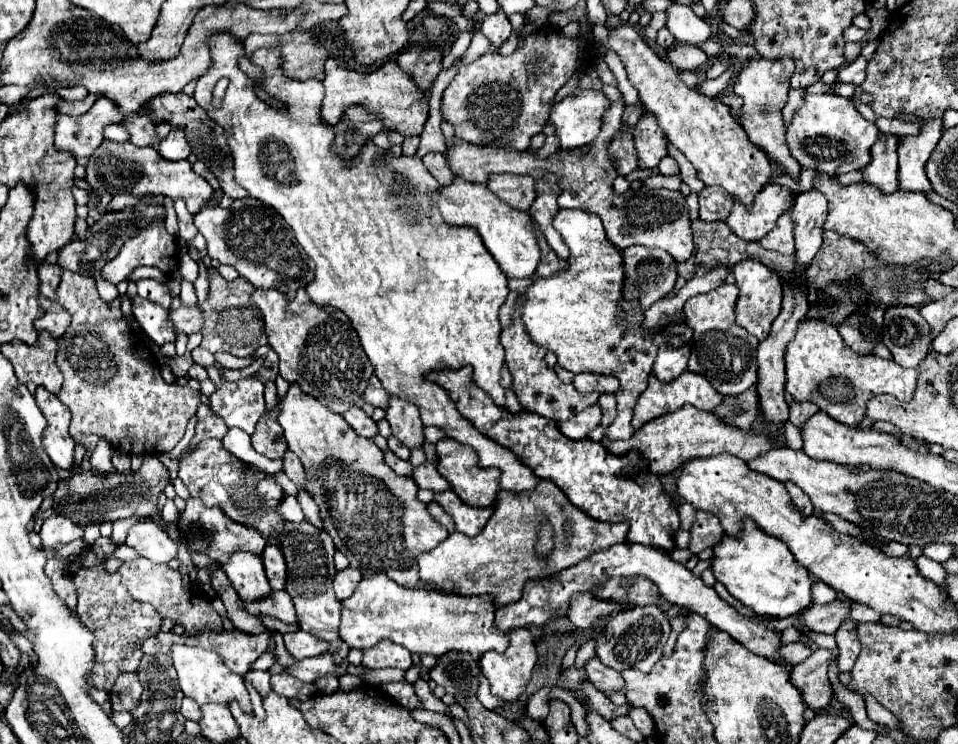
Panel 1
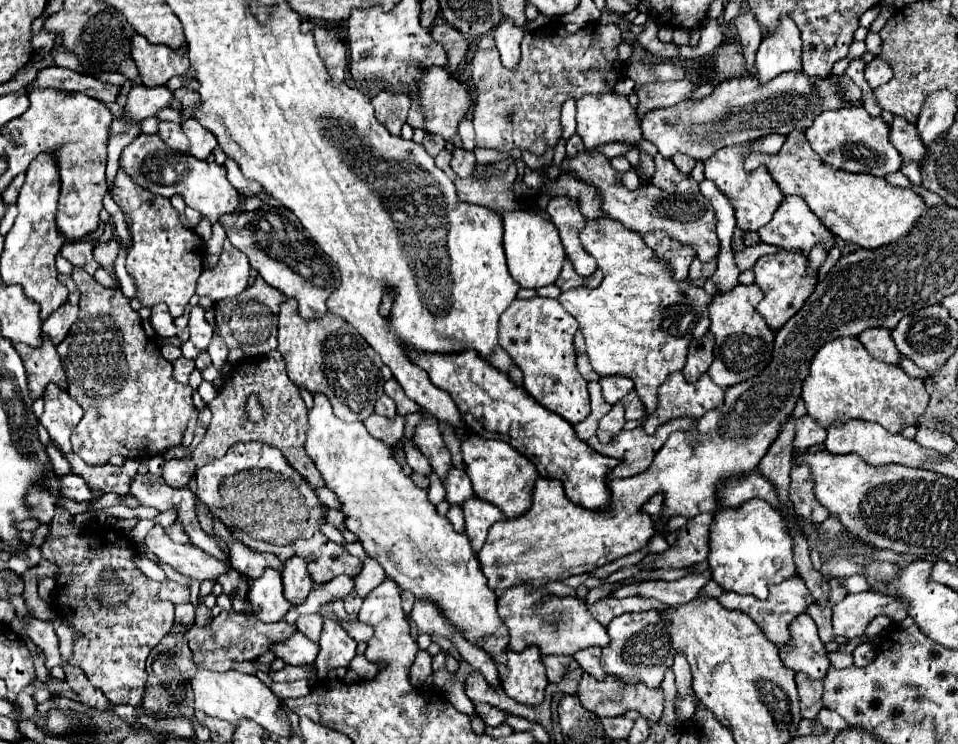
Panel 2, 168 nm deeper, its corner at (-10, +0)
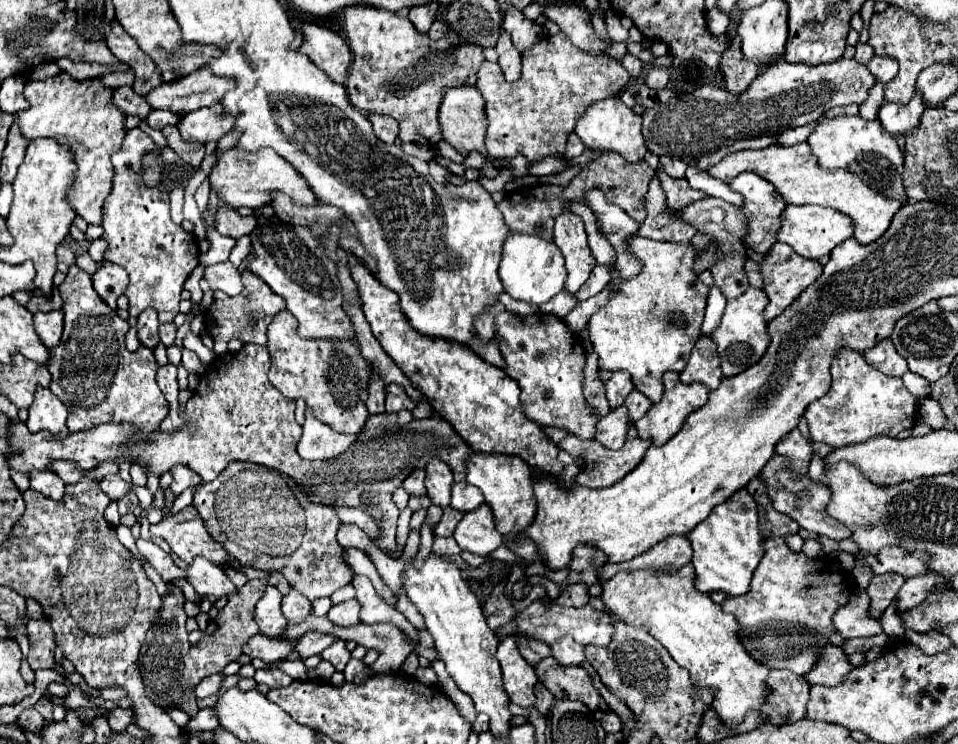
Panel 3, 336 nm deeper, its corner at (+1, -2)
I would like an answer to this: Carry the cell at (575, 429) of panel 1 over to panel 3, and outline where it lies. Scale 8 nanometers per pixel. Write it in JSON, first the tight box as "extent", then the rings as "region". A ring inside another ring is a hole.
{"extent":[595,406,629,450],"region":[[[619,406],[597,422],[595,440],[601,442],[605,448],[619,450],[627,438],[627,426],[629,426],[627,408]]]}

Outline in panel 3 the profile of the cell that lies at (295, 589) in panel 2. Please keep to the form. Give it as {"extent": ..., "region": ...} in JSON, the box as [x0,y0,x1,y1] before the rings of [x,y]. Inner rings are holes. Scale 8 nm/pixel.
{"extent":[281,588,311,622],"region":[[[291,588],[285,596],[283,596],[283,602],[281,602],[281,608],[283,608],[283,614],[287,620],[291,622],[301,622],[303,618],[307,618],[307,614],[311,612],[311,602],[295,588]]]}

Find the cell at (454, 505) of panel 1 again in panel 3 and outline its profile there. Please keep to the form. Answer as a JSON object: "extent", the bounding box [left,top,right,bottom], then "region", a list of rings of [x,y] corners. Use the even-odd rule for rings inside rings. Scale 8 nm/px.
{"extent":[453,504,503,556],"region":[[[487,504],[465,512],[455,528],[453,538],[461,550],[467,550],[475,556],[489,556],[489,552],[503,544],[503,536],[497,532],[491,508]]]}

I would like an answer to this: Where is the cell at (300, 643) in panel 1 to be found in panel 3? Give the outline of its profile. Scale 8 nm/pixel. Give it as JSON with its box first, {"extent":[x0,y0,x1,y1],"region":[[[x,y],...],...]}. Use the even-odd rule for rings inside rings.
{"extent":[243,634,293,664],"region":[[[265,634],[253,636],[247,646],[243,646],[243,654],[249,654],[251,658],[259,658],[267,664],[287,660],[287,656],[293,652],[293,644],[287,638],[269,638]]]}

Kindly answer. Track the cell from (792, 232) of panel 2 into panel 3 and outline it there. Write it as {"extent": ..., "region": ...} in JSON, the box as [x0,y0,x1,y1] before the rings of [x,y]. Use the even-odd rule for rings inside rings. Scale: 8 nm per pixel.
{"extent":[777,204,853,260],"region":[[[789,204],[781,214],[781,228],[777,232],[777,242],[789,244],[797,254],[817,260],[829,254],[837,244],[847,240],[853,234],[851,218],[839,214],[837,210],[823,208],[823,206],[793,206]]]}

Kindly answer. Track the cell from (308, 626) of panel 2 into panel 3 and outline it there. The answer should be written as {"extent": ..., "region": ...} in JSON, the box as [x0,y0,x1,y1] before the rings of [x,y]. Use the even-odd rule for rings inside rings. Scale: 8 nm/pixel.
{"extent":[295,630,335,660],"region":[[[309,630],[309,632],[305,632],[303,636],[297,638],[295,652],[305,660],[309,656],[321,654],[331,642],[335,642],[335,636],[323,634],[323,632],[317,632],[317,630]]]}

